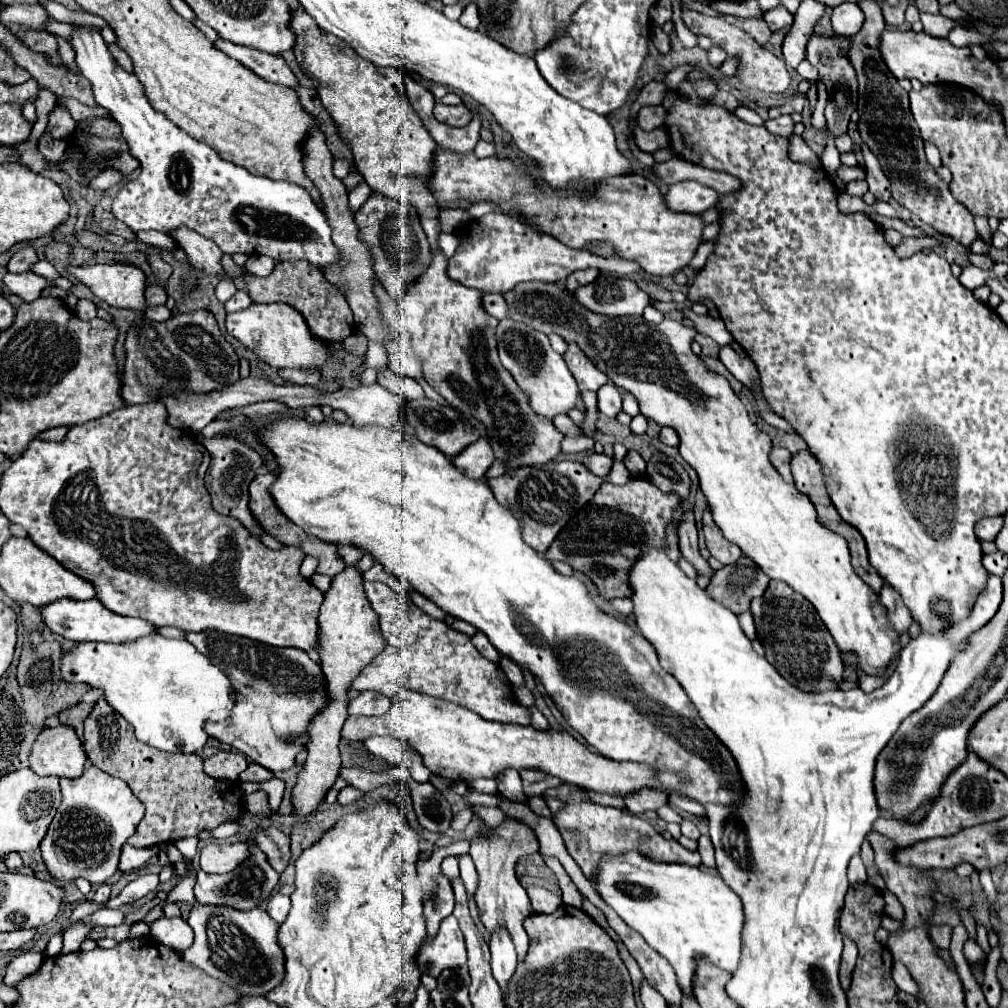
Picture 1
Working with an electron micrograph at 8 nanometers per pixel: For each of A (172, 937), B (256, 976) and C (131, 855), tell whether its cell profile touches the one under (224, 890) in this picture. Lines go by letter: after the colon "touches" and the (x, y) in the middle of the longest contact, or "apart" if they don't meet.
A: apart
B: touches (229, 906)
C: apart

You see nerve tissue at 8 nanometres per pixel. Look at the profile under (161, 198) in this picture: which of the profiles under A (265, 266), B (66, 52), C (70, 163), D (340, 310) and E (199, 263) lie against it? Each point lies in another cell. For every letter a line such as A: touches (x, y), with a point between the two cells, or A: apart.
A: touches (263, 254)
B: touches (74, 56)
C: touches (125, 140)
D: touches (300, 259)
E: touches (200, 234)

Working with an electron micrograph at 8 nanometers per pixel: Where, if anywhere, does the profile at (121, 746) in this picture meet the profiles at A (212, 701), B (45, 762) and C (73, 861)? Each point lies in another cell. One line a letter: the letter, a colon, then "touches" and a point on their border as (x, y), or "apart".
A: touches (135, 734)
B: touches (85, 753)
C: touches (132, 792)

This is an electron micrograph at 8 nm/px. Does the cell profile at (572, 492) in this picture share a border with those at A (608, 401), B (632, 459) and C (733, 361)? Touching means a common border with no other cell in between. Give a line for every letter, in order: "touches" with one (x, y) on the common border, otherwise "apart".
A: apart
B: touches (627, 468)
C: apart

